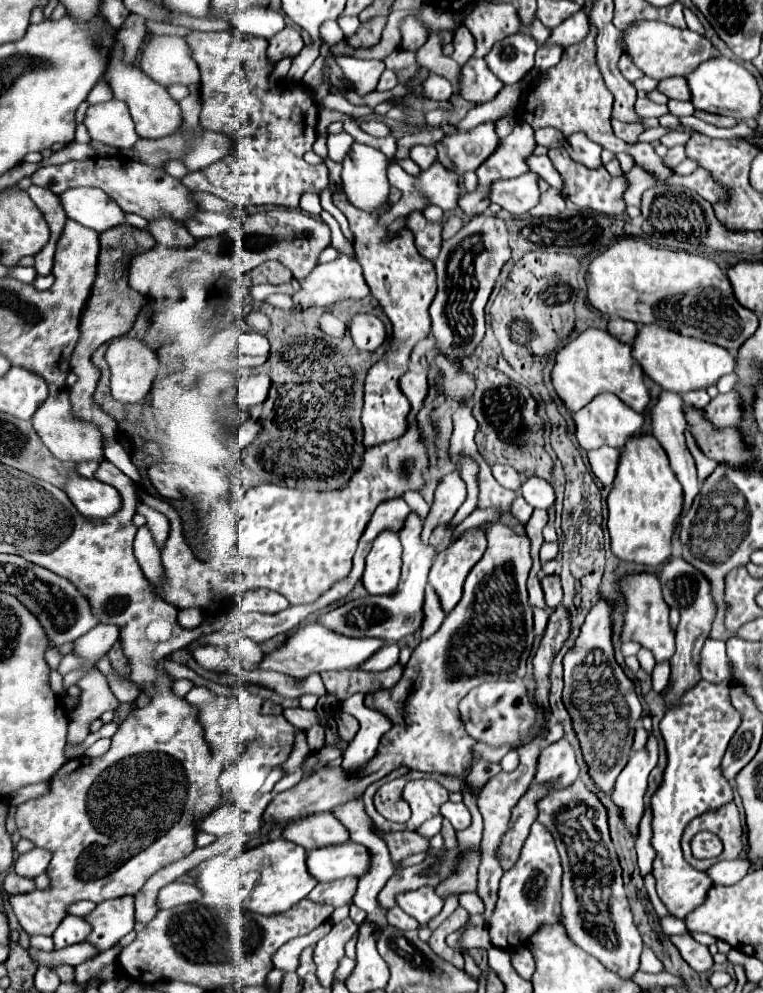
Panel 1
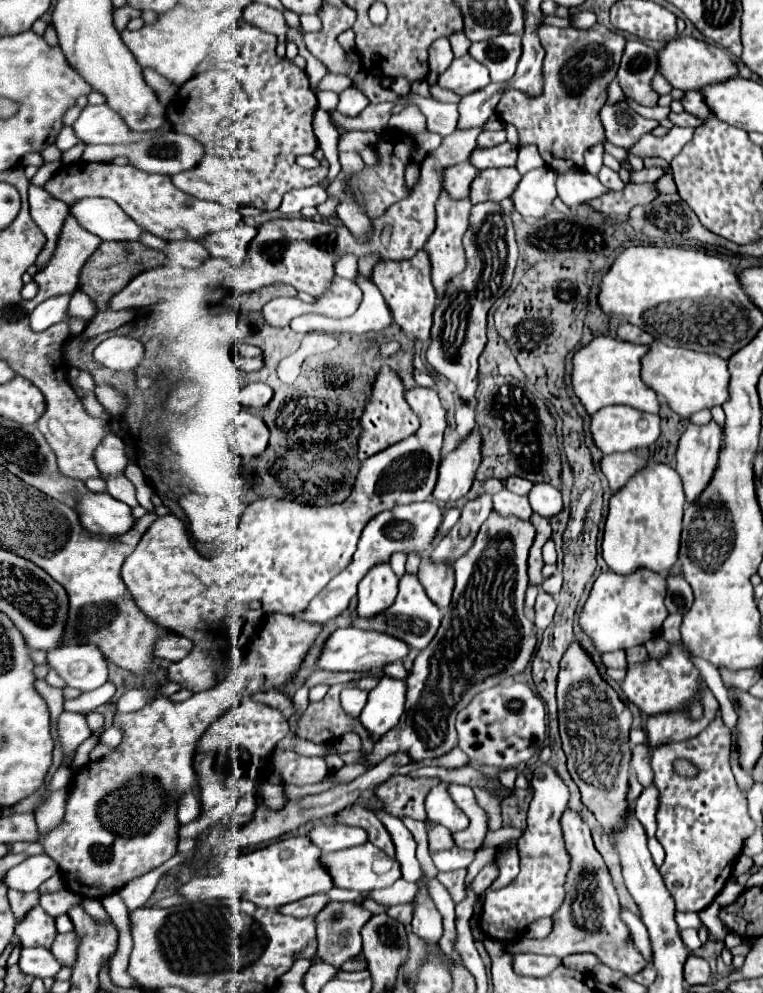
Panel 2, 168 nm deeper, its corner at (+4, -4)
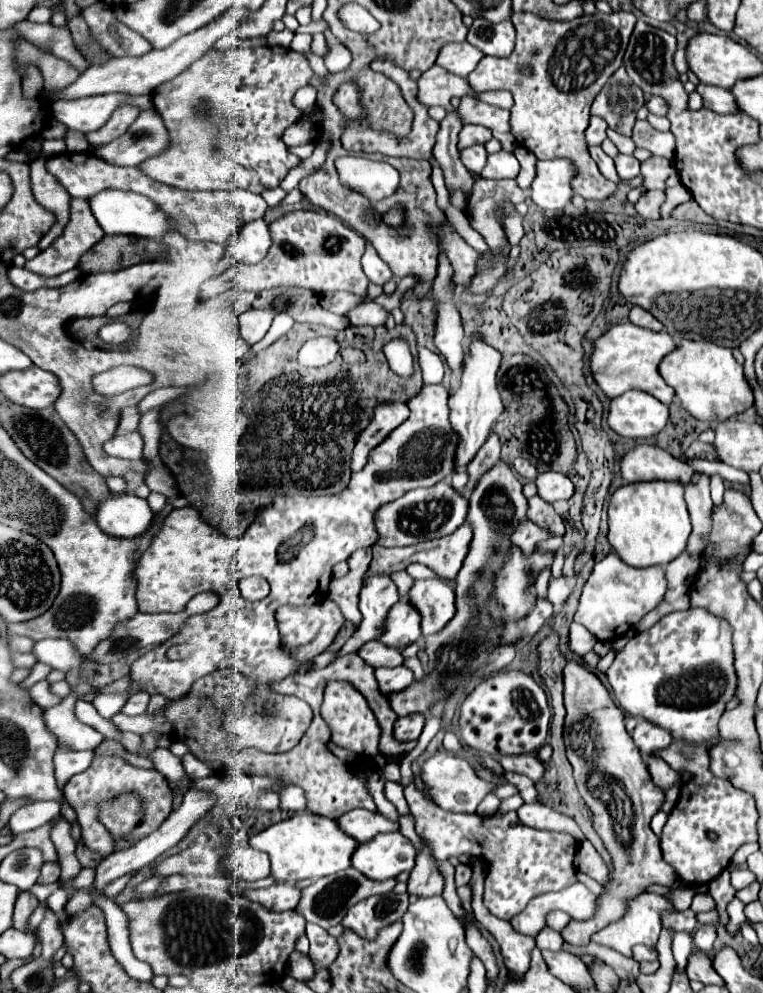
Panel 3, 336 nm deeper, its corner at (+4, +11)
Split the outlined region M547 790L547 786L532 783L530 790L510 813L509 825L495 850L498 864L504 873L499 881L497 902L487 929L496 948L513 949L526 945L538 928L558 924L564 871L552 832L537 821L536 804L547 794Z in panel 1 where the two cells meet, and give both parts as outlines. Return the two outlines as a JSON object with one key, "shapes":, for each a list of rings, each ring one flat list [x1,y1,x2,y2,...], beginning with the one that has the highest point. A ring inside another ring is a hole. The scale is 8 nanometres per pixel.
{"shapes":[[[532,783,530,790,523,795,510,813,509,825,506,832,502,833,501,841,495,850,502,871,509,870,520,858,521,849,529,835,530,828,533,822,537,821,536,804,542,796,547,794,547,790,547,786,538,786,537,783]],[[533,822,521,849,520,858,499,881,497,902,488,924,490,940,496,948,513,949,526,945,529,937,544,925,558,924,562,900,562,862,549,829]]]}

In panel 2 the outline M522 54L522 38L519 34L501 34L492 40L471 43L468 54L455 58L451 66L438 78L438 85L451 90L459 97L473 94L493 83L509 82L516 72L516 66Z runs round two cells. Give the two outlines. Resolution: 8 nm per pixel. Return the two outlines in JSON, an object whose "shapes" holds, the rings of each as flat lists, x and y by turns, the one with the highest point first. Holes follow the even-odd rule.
{"shapes":[[[501,34,492,40,471,43,468,53,487,68,491,82,509,82,522,54,522,38,519,34]],[[469,53,462,58,455,58,438,78,438,85,451,90,459,97,473,94,491,83,489,71,474,60]]]}

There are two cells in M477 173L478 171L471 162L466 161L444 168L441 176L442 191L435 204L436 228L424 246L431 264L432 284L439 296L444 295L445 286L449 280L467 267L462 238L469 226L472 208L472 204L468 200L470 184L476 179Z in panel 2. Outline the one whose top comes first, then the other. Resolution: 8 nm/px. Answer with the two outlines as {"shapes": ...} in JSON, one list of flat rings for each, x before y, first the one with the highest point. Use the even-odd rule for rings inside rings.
{"shapes":[[[461,162,453,167,444,168,441,176,442,191,453,200,469,197,470,184,476,179,478,171,471,162]],[[441,191,438,200,436,200,436,228,427,240,424,249,428,252,431,264,432,284,439,296,444,295,445,286,449,280,467,267,462,238,469,226,471,208,472,204,468,197,464,197,462,200,453,200,448,197,448,193,445,191]]]}

